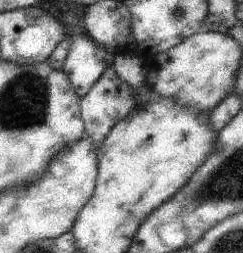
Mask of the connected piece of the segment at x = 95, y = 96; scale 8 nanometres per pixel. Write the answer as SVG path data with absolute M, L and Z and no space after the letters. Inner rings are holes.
M109 66L91 90L80 97L80 115L87 138L99 146L111 128L136 107L127 84Z

